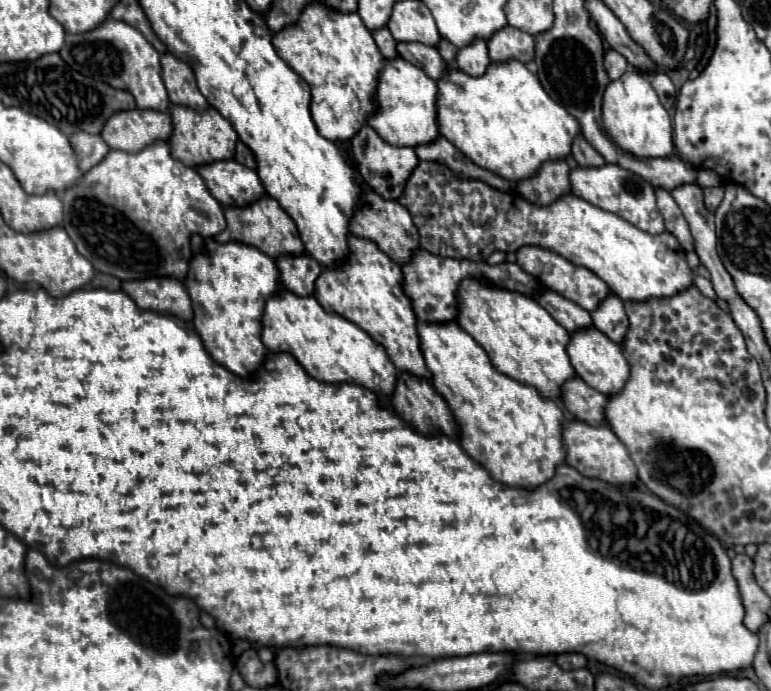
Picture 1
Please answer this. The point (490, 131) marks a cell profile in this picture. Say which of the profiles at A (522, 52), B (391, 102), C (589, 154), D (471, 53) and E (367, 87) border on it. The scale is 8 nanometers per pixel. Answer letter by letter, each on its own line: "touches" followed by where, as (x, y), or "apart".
A: touches (508, 61)
B: touches (436, 109)
C: touches (573, 142)
D: touches (472, 75)
E: apart

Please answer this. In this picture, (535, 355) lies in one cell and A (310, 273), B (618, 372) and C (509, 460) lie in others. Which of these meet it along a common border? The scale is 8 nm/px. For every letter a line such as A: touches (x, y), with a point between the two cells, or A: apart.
A: apart
B: touches (569, 356)
C: touches (498, 369)

